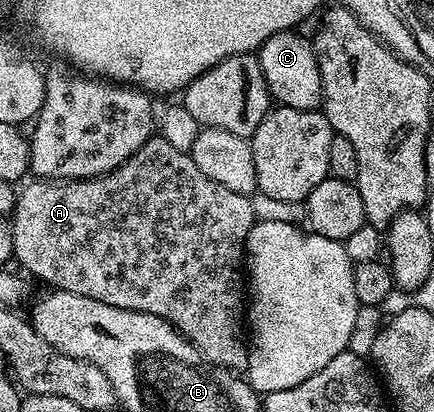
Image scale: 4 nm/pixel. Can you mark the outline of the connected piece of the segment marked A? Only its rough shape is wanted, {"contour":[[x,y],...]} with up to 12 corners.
{"contour":[[158,134],[17,196],[24,273],[246,369],[251,196]]}

